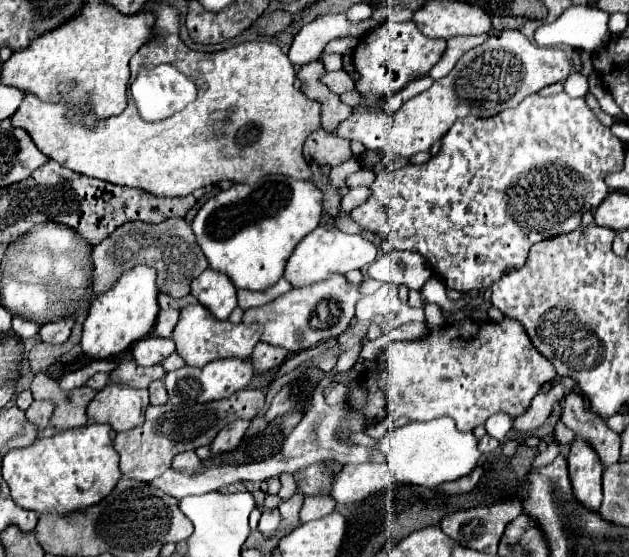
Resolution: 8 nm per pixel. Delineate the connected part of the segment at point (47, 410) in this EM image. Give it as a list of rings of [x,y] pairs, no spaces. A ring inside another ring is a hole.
[[[34,400],[30,404],[30,408],[26,410],[26,418],[30,418],[30,422],[34,422],[34,424],[40,424],[40,438],[42,438],[42,430],[46,428],[48,420],[52,418],[54,408],[56,406],[52,400]]]

